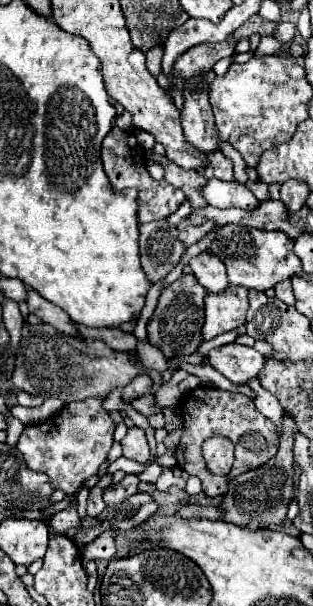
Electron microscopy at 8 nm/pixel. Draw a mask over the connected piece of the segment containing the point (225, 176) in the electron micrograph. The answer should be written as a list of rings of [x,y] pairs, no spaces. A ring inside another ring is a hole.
[[[220,151],[210,153],[208,155],[208,165],[202,169],[202,175],[206,179],[216,177],[216,179],[222,179],[222,181],[230,181],[230,179],[234,179],[234,175],[232,175],[232,161],[226,159]]]

